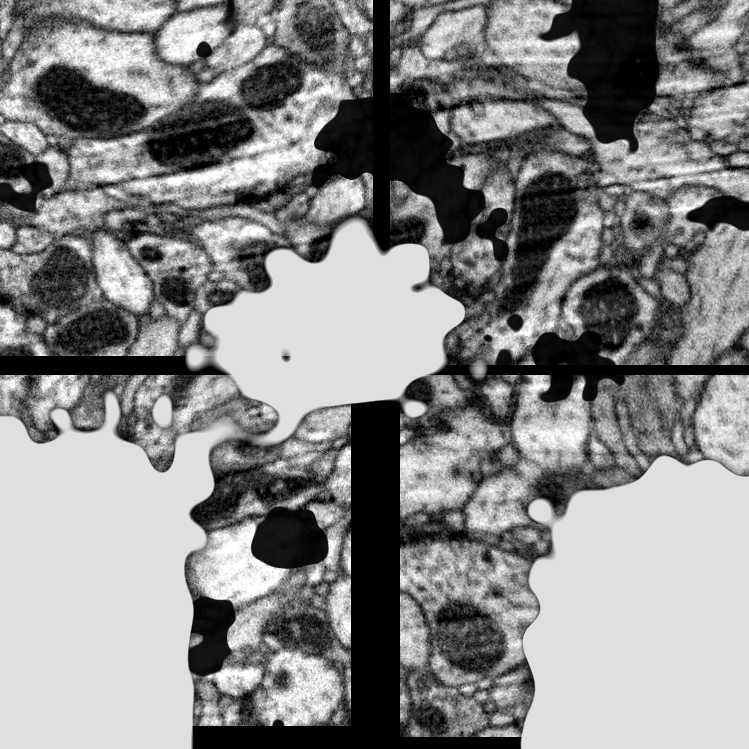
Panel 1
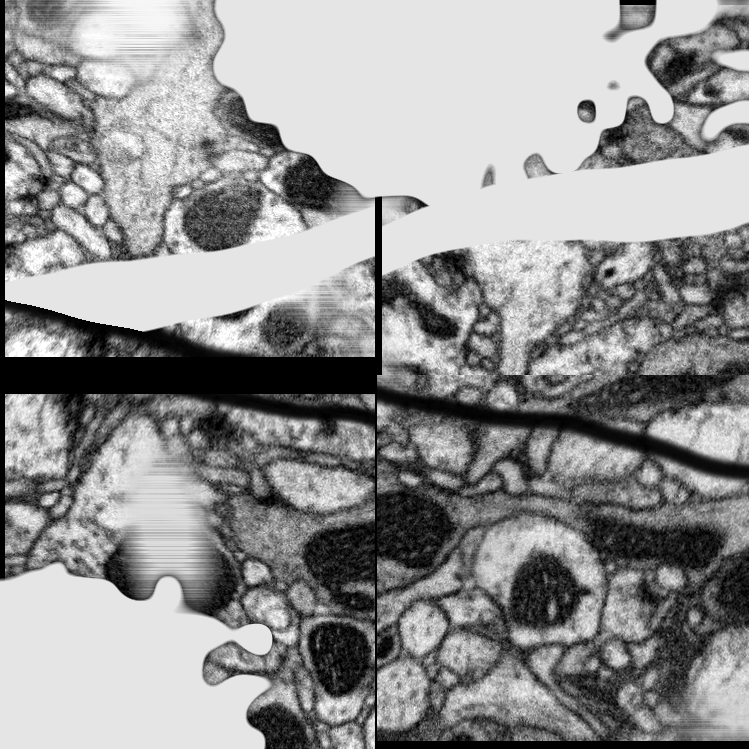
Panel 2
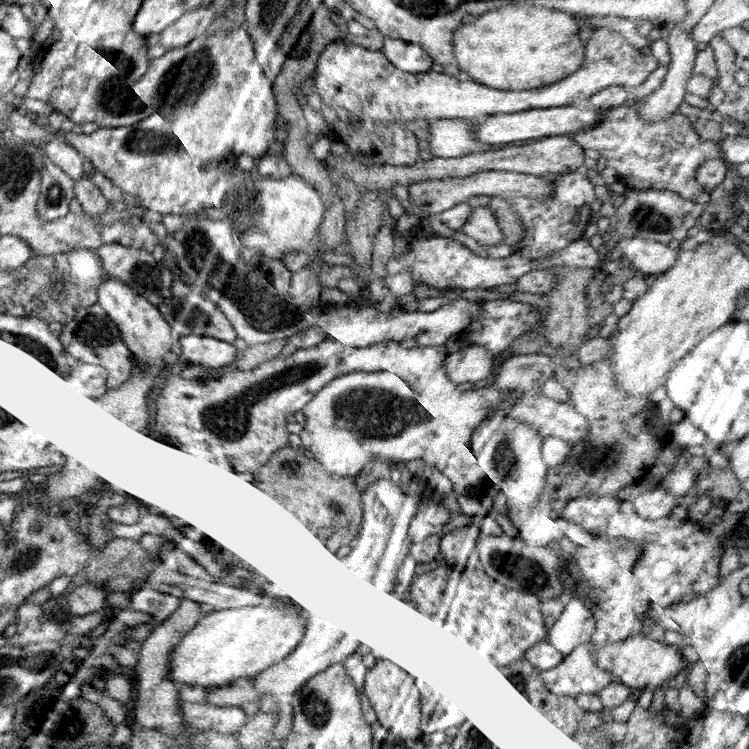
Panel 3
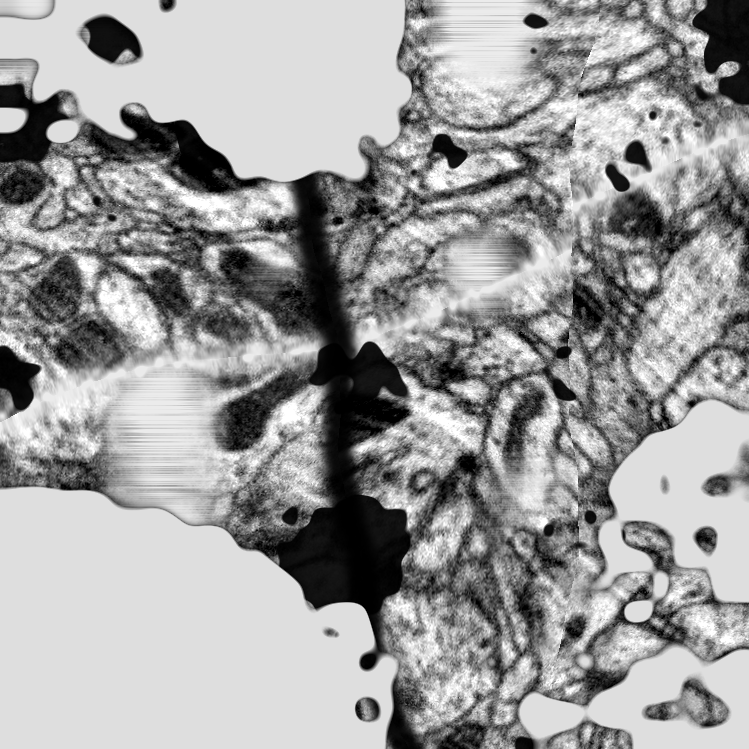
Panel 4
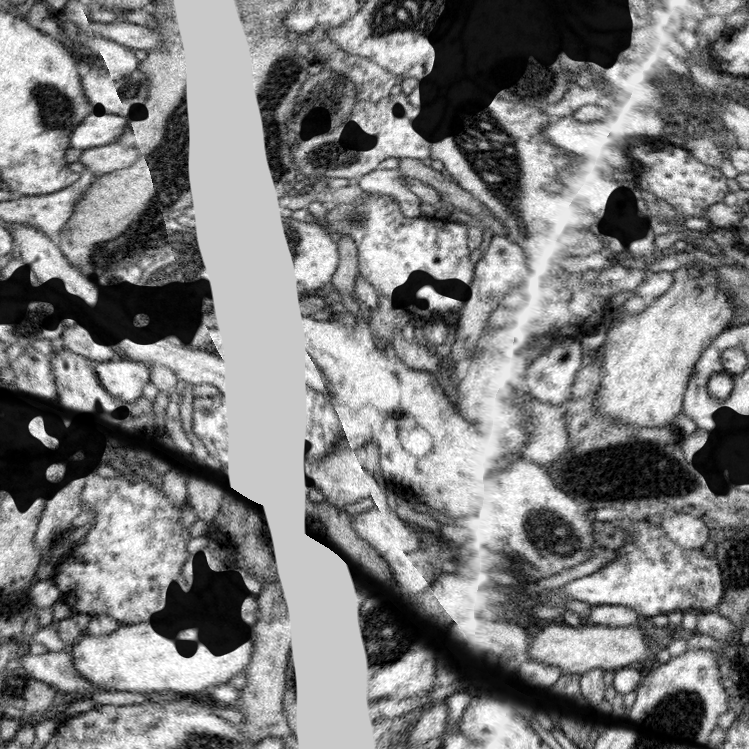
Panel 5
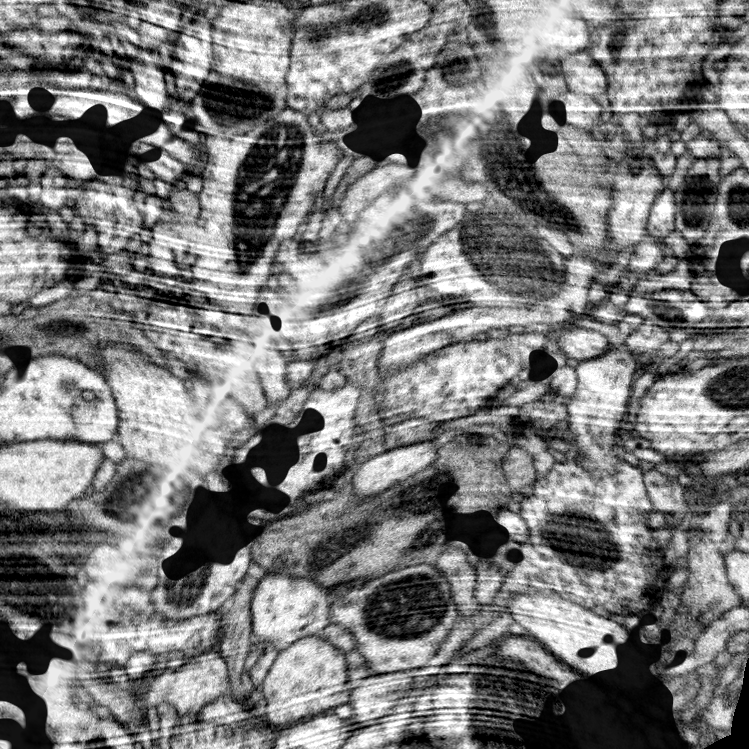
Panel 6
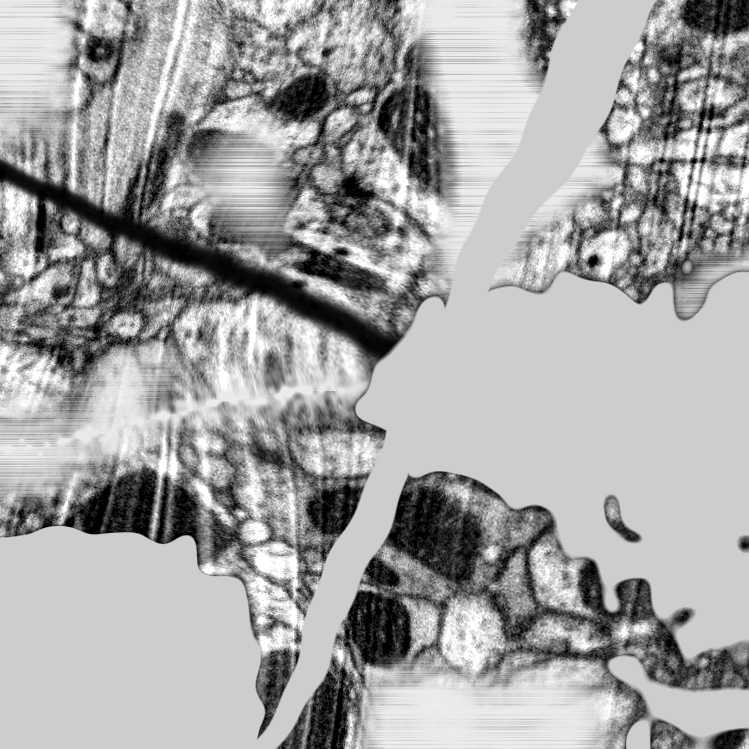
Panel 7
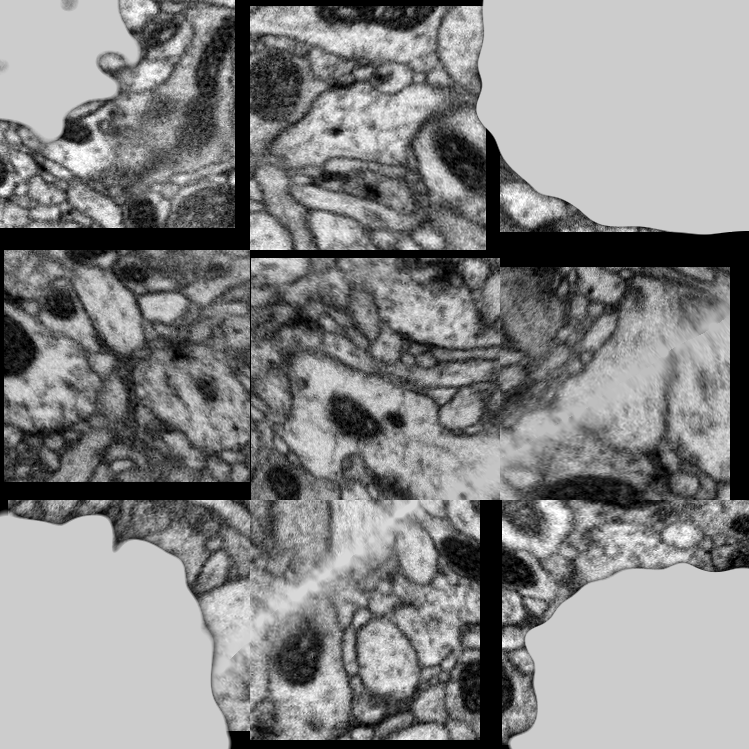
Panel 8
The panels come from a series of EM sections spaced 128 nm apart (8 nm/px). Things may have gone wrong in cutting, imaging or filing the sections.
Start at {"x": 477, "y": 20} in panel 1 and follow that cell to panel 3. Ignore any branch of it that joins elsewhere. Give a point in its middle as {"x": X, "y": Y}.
{"x": 406, "y": 57}

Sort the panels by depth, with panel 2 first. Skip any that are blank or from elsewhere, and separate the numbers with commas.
2, 7, 6, 5, 8, 3, 4, 1

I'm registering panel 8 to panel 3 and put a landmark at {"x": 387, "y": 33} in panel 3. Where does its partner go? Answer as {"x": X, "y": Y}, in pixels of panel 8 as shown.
{"x": 380, "y": 58}

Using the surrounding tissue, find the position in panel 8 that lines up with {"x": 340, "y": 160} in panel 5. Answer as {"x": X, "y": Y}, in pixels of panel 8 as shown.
{"x": 286, "y": 152}

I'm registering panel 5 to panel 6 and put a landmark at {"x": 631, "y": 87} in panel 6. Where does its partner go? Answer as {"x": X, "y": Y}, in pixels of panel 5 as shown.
{"x": 31, "y": 141}

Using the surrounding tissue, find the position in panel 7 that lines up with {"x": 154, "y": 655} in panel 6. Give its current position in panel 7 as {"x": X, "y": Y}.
{"x": 658, "y": 638}

